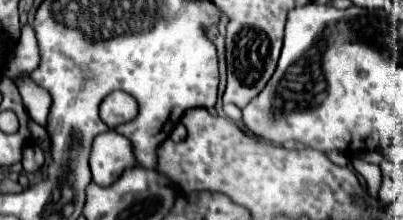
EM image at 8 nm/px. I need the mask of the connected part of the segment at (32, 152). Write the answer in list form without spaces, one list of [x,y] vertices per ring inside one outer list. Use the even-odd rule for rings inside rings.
[[[27,146],[23,148],[23,158],[21,158],[21,164],[23,164],[23,170],[25,172],[37,172],[45,162],[45,156],[43,156],[43,150],[37,148],[37,146]]]

